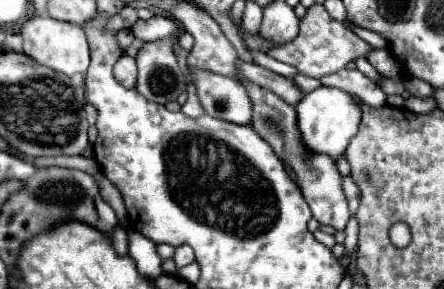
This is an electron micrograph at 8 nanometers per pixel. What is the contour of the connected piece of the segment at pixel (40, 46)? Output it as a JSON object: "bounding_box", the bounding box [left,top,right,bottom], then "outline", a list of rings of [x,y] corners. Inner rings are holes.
{"bounding_box":[22,17,90,77],"outline":[[[34,17],[34,19],[28,19],[22,25],[22,39],[24,39],[22,51],[44,67],[60,71],[68,77],[88,71],[90,49],[88,49],[86,35],[78,25],[56,21],[56,19],[50,19],[50,17]]]}

